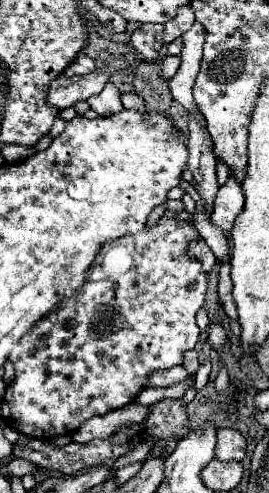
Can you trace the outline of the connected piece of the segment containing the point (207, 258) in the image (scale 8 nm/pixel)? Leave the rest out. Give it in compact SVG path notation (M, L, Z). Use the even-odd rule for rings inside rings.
M198 237L196 241L190 241L188 253L190 253L190 257L194 257L194 259L202 265L202 269L204 269L206 273L208 273L208 271L214 267L214 263L216 263L216 257L214 257L212 249L206 245L206 241L204 241L202 237Z

